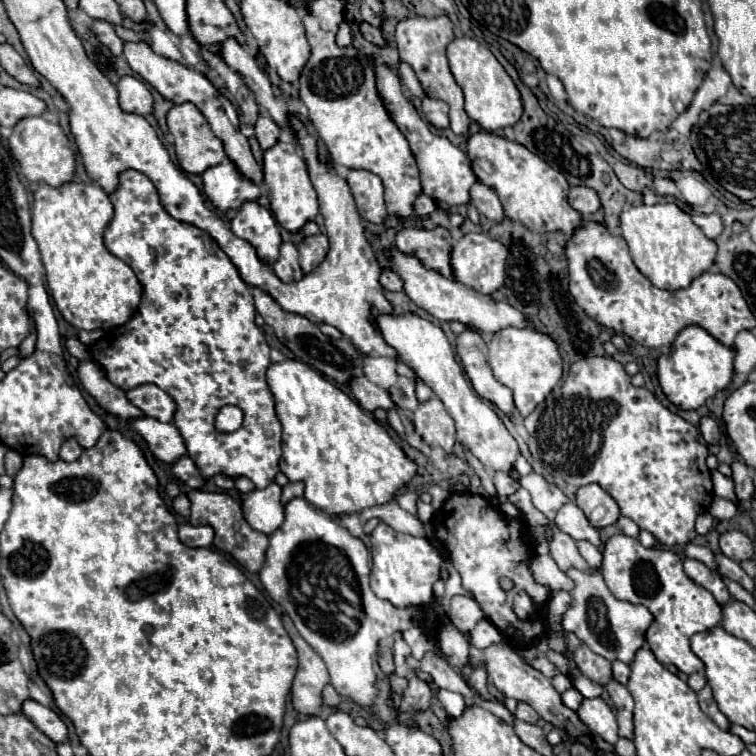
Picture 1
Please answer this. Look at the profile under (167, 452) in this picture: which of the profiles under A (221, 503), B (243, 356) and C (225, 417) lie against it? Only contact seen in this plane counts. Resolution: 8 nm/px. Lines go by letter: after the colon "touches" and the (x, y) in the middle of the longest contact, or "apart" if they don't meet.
A: apart
B: touches (180, 437)
C: apart

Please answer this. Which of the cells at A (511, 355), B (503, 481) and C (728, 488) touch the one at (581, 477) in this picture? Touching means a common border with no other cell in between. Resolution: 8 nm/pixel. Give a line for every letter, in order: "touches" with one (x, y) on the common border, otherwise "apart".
A: touches (547, 395)
B: apart
C: touches (712, 484)

